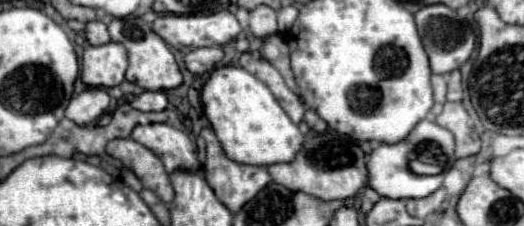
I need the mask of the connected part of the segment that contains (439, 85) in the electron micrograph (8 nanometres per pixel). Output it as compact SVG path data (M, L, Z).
M434 74L432 76L432 86L434 86L434 108L432 108L432 114L440 114L442 106L446 104L446 90L448 90L448 82L446 82L446 76L440 76L440 74Z

